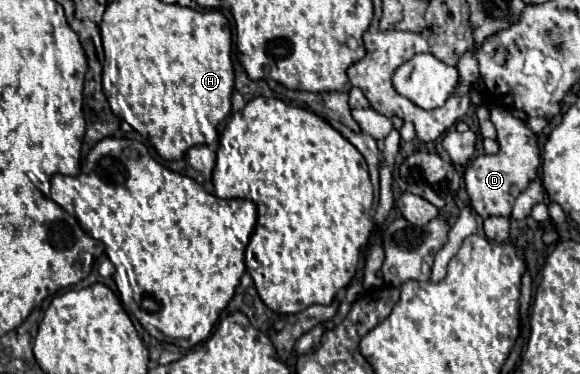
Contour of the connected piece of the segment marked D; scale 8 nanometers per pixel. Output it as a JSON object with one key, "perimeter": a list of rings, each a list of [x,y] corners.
{"perimeter":[[[495,106],[491,110],[491,120],[495,124],[499,151],[497,154],[479,154],[467,166],[467,172],[465,172],[469,206],[481,218],[509,216],[513,210],[515,198],[537,178],[539,164],[541,164],[537,134],[531,132],[525,122],[521,122],[507,108],[501,108],[501,106]]]}

